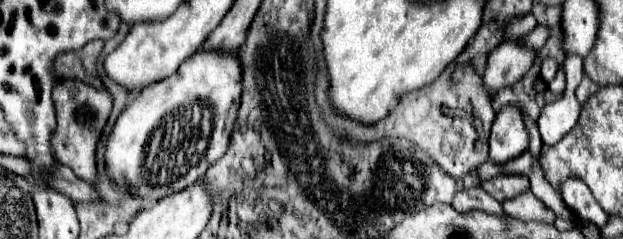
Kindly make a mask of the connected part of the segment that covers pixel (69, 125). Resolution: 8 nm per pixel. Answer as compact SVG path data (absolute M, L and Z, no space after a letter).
M62 80L54 90L54 104L56 104L56 134L52 136L52 148L56 154L56 160L88 184L96 184L98 172L96 172L96 146L100 140L100 134L108 122L108 116L112 112L112 94L106 90L96 90L92 86L86 86L78 80Z

